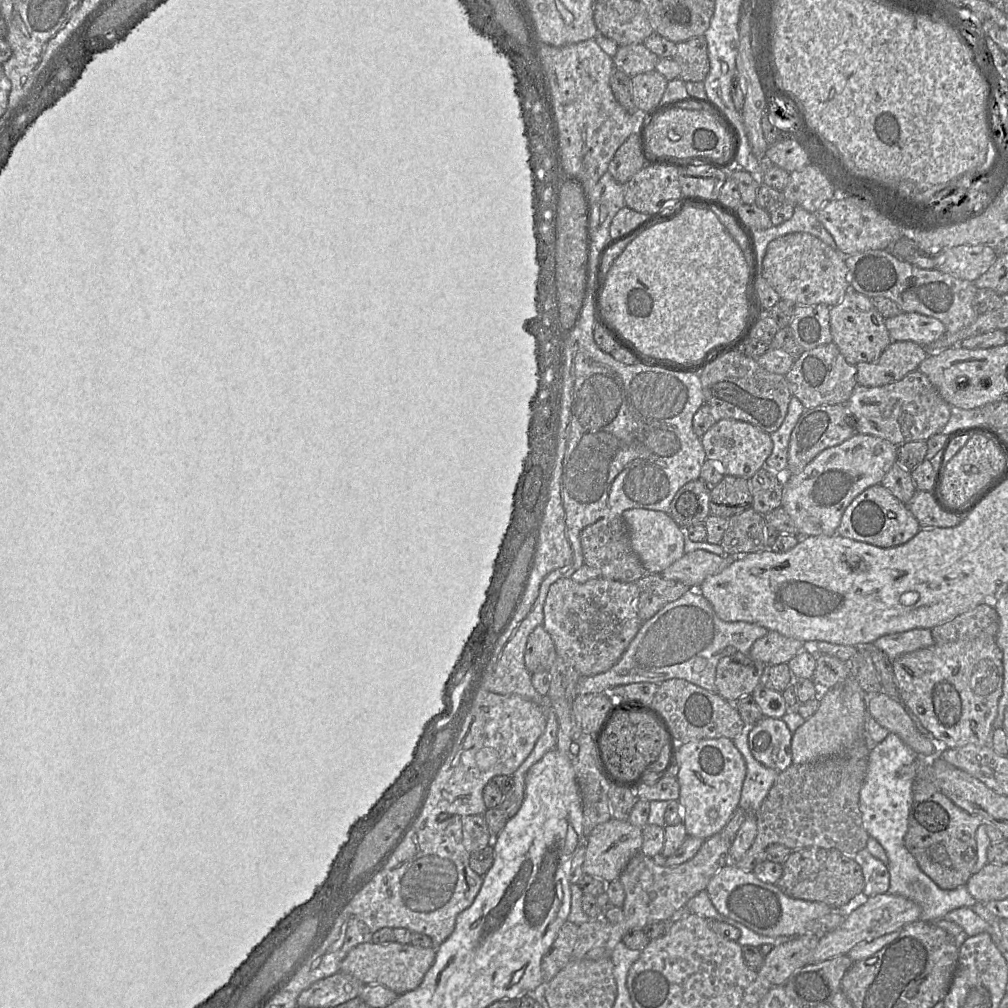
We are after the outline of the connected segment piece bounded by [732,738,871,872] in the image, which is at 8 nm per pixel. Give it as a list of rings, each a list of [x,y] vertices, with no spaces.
[[[866,738],[838,755],[805,764],[792,764],[780,772],[761,807],[754,814],[757,836],[753,844],[741,860],[732,863],[742,870],[752,872],[755,866],[766,860],[766,849],[772,844],[782,844],[792,851],[809,847],[837,849],[851,857],[864,849],[869,836],[862,822],[859,794],[866,775],[870,745]]]

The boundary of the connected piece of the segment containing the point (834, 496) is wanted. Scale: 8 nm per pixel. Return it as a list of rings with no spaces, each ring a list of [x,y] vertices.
[[[856,433],[854,436],[847,439],[843,443],[831,448],[827,448],[824,451],[822,451],[798,475],[789,476],[786,469],[786,482],[784,483],[783,493],[782,493],[782,507],[788,513],[794,525],[798,529],[799,536],[800,537],[819,536],[819,535],[832,536],[837,534],[837,529],[840,525],[841,518],[843,516],[845,509],[854,500],[854,498],[856,498],[864,490],[866,490],[867,488],[873,485],[881,484],[885,475],[892,468],[892,465],[897,461],[897,449],[898,449],[898,446],[894,445],[888,440],[885,440],[873,435]]]

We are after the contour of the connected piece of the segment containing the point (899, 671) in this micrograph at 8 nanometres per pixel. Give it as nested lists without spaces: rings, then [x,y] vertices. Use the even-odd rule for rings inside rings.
[[[980,636],[943,644],[934,643],[930,647],[899,656],[892,661],[892,666],[902,702],[936,739],[943,741],[948,748],[968,744],[991,745],[993,722],[1004,682],[1003,653],[995,637]]]

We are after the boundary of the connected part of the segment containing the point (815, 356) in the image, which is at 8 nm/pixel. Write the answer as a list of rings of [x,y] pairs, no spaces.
[[[832,341],[813,349],[805,350],[795,360],[791,370],[786,374],[786,379],[792,395],[806,409],[813,409],[818,406],[845,404],[852,395],[854,388],[858,385],[856,374],[856,366],[849,364],[845,360],[836,344]]]

